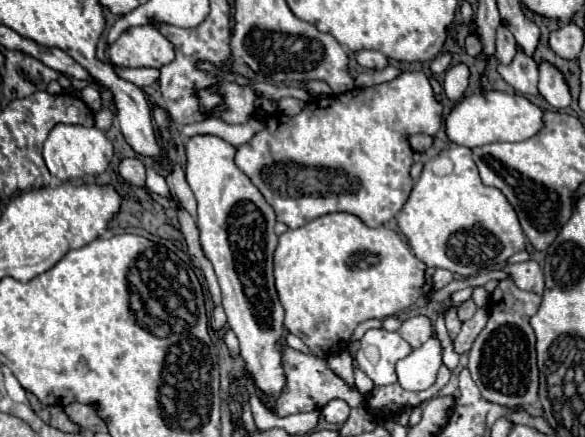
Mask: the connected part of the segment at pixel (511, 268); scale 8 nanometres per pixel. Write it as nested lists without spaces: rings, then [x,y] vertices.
[[[527,260],[519,264],[505,264],[503,270],[509,274],[509,278],[515,282],[517,288],[543,294],[543,270],[535,260]]]

